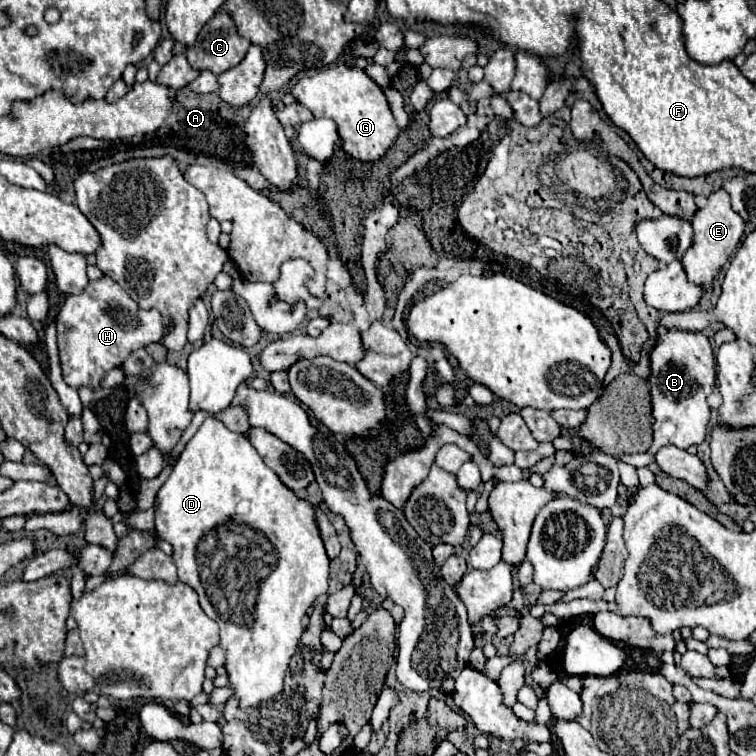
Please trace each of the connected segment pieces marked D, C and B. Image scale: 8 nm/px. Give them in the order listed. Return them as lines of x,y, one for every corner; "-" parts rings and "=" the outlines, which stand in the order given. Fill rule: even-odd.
207,417
157,493
155,527
157,537
173,545
173,561
179,569
179,581
197,591
203,611
221,627
219,645
225,649
229,687
239,699
239,707
245,709
277,695
283,689
283,677
303,633
301,617
319,595
327,593
329,557
319,535
315,507
307,499
299,499
281,483
243,433
233,433
217,417
-
227,521
241,525
239,529
243,529
241,535
245,543
221,543
221,529
225,529
223,525
=
219,11
215,19
203,27
191,51
185,51
183,45
175,43
173,53
185,53
191,67
197,71
209,69
211,73
219,75
239,65
249,47
251,43
237,33
233,17
225,11
=
669,329
665,333
659,333
649,351
649,367
651,375
647,383
651,389
651,405
653,405
653,445
645,455
631,454
617,457
618,461
636,468
654,462
655,451
663,445
687,449
691,445
699,445
705,439
711,415
705,387
715,387
715,355
709,339
699,331

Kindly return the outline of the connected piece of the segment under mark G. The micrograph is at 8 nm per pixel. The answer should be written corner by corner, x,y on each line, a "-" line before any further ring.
329,65
311,77
299,79
289,91
315,117
329,117
339,127
343,149
359,161
377,161
393,145
399,127
387,105
383,89
359,67

